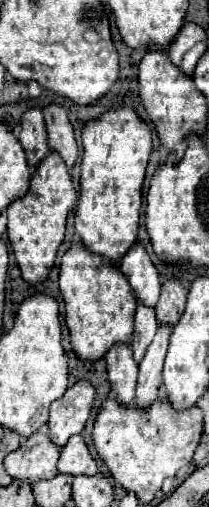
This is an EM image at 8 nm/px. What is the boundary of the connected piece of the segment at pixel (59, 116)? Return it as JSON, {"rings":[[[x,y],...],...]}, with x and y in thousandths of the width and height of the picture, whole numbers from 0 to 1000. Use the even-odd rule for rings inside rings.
{"rings":[[[244,205],[206,213],[215,245],[225,245],[225,272],[234,272],[234,292],[273,300],[301,320],[340,331],[368,320],[368,280],[349,264],[349,249],[321,233],[321,221],[282,205]]]}

